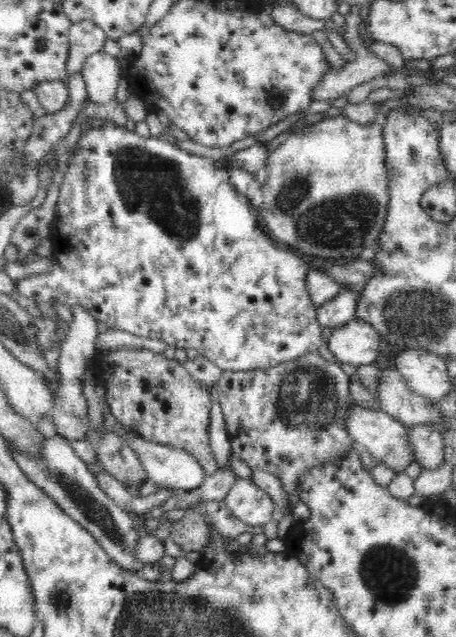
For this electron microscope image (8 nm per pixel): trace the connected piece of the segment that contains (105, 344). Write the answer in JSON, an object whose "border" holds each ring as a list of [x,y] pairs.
{"border":[[[110,327],[107,331],[98,332],[96,347],[98,353],[121,348],[148,349],[163,353],[168,345],[162,340],[144,338]]]}

